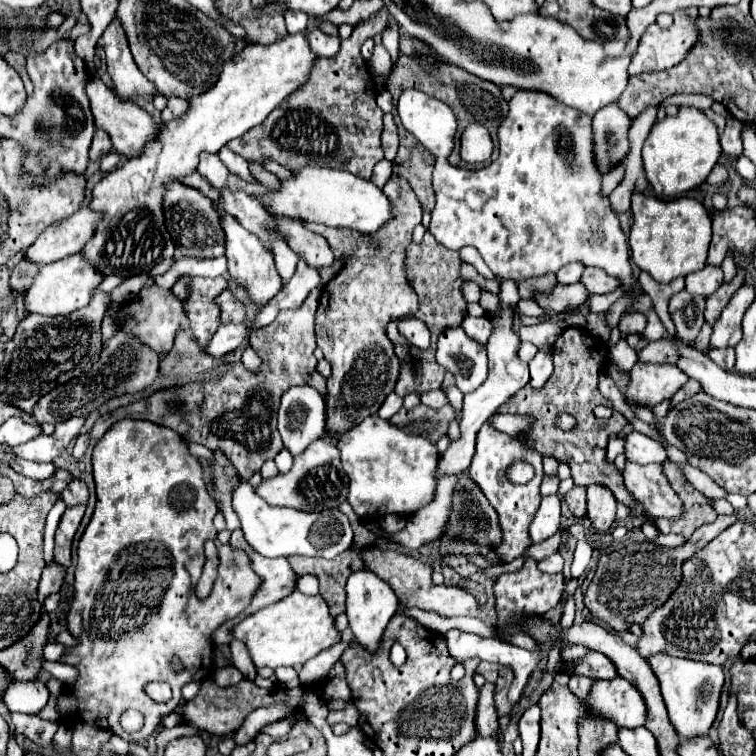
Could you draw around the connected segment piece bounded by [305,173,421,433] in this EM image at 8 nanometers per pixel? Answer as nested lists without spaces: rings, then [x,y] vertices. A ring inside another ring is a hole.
[[[395,173],[383,187],[383,193],[393,201],[397,217],[389,221],[381,231],[373,233],[377,237],[383,237],[379,251],[371,251],[363,235],[357,235],[357,231],[321,227],[321,223],[305,223],[309,231],[327,237],[334,255],[351,255],[343,269],[323,287],[315,315],[317,345],[323,349],[325,359],[331,363],[331,375],[327,379],[327,427],[339,433],[349,431],[365,417],[375,415],[383,399],[395,389],[401,361],[393,351],[395,345],[389,341],[385,327],[389,321],[413,315],[417,311],[417,293],[407,279],[405,251],[411,243],[413,227],[421,223],[421,203],[411,185]]]

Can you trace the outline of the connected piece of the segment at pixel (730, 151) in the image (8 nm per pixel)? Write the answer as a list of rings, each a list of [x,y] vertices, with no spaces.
[[[727,115],[727,127],[725,127],[725,133],[721,135],[721,145],[723,145],[723,151],[727,155],[739,157],[743,153],[739,133],[741,133],[741,121],[735,119],[733,115]]]

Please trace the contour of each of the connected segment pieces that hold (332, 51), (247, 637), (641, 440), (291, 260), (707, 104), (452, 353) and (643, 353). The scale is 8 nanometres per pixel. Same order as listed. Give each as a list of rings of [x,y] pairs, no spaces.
[[[309,27],[307,39],[317,57],[335,57],[339,53],[339,37],[329,37],[319,27]]]
[[[293,591],[289,597],[285,597],[279,603],[273,603],[265,609],[259,609],[257,613],[243,619],[233,629],[235,639],[241,639],[255,663],[255,667],[295,667],[303,665],[305,661],[319,655],[323,649],[329,649],[331,645],[341,641],[341,633],[335,627],[335,619],[329,613],[329,605],[325,605],[325,599],[321,595],[303,595],[301,591]]]
[[[631,431],[625,437],[625,441],[627,441],[625,455],[633,463],[649,465],[649,463],[663,463],[667,459],[667,449],[659,441],[651,439],[639,431]]]
[[[271,233],[271,247],[273,247],[271,251],[273,251],[273,255],[275,255],[277,271],[279,271],[281,279],[283,279],[283,283],[287,283],[287,281],[293,277],[299,259],[297,259],[297,255],[295,255],[293,251],[289,251],[289,247],[285,245],[285,241],[279,241],[279,239],[277,239],[275,233]]]
[[[679,94],[673,95],[665,99],[662,104],[659,106],[657,112],[657,120],[661,120],[665,117],[665,110],[668,105],[672,104],[683,104],[687,106],[694,106],[699,109],[710,109],[712,104],[714,103],[714,99],[709,97],[708,95],[702,94]]]
[[[461,327],[447,329],[439,337],[437,361],[439,365],[447,365],[463,393],[471,393],[481,387],[488,376],[486,346],[471,341]]]
[[[659,339],[657,343],[647,343],[639,351],[639,361],[677,363],[677,343],[669,343],[669,339]]]

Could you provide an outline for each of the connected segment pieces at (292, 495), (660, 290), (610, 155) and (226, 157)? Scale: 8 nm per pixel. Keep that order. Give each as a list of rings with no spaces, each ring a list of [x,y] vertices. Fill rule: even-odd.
[[[317,439],[313,441],[305,453],[295,457],[295,463],[289,473],[279,473],[273,479],[263,479],[255,489],[259,497],[263,497],[269,505],[293,507],[301,511],[327,511],[337,509],[347,499],[347,475],[341,467],[337,445]]]
[[[641,271],[639,273],[639,283],[641,283],[643,291],[651,295],[653,307],[655,307],[655,311],[657,311],[665,329],[670,335],[675,335],[675,326],[671,317],[669,317],[669,311],[667,311],[667,301],[669,301],[669,295],[673,295],[673,293],[677,293],[685,287],[685,279],[673,279],[673,283],[663,283],[661,285],[661,283],[653,281],[653,277],[647,275],[647,271]]]
[[[617,103],[593,115],[593,157],[601,175],[621,165],[629,153],[631,117]]]
[[[223,147],[219,151],[218,156],[224,163],[225,167],[227,167],[233,175],[238,175],[241,179],[249,182],[255,182],[251,171],[249,171],[249,163],[247,163],[243,157],[235,155],[235,153],[233,153],[233,151],[229,151],[227,147]]]

